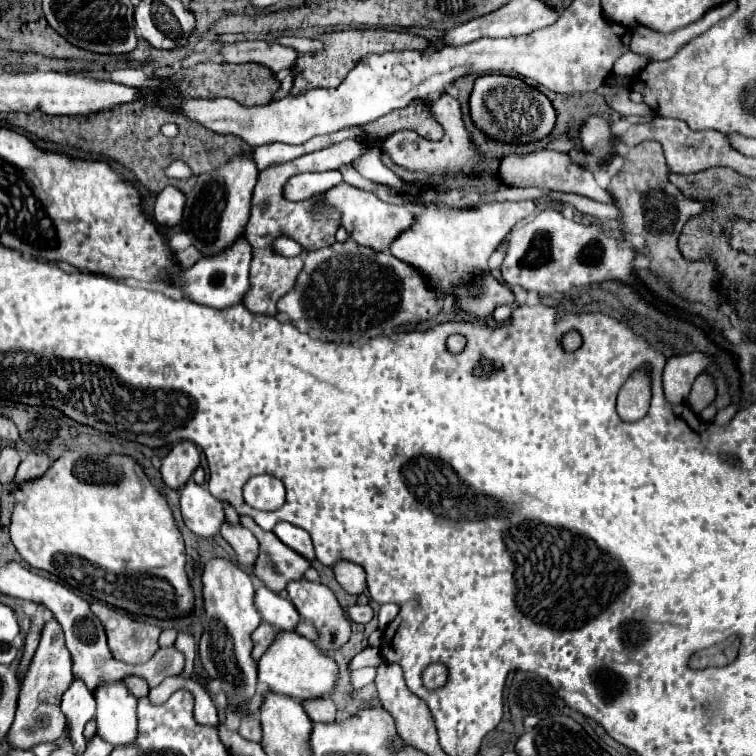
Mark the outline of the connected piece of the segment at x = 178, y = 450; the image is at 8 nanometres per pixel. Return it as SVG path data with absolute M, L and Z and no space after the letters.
M189 440L177 442L161 458L161 476L169 488L179 490L199 466L199 450Z

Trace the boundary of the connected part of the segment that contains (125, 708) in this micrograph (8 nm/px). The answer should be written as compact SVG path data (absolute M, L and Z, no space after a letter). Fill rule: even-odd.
M125 680L101 682L93 696L97 700L97 734L113 746L131 744L137 736L137 698L127 690Z

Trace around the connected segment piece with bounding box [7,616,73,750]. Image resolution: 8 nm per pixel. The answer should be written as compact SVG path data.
M51 616L43 628L43 636L39 642L39 648L35 652L35 660L31 662L29 672L25 674L19 702L17 702L17 714L11 724L11 730L7 734L7 742L11 746L21 748L21 750L31 750L39 742L55 742L63 736L65 730L65 716L61 712L61 696L73 682L73 672L71 672L71 654L65 646L63 630L59 622Z

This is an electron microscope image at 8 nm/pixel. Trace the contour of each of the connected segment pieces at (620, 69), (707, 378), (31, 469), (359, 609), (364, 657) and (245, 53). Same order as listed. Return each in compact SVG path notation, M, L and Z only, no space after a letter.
M629 52L629 54L623 54L623 56L615 62L613 74L619 74L619 76L635 76L635 74L637 74L639 70L643 70L647 64L649 64L647 58Z
M699 374L693 382L693 388L691 388L691 394L689 394L689 406L693 408L693 412L701 412L705 406L709 406L713 400L715 400L715 394L717 394L717 388L715 388L715 380L711 374Z
M29 452L29 454L21 460L21 464L19 464L19 470L17 470L15 480L17 480L17 484L21 484L21 482L25 482L25 480L39 478L39 476L43 476L43 474L47 472L47 468L49 468L49 456L47 456L45 452L41 452L41 454Z
M355 604L347 606L346 612L350 617L350 620L360 624L367 624L374 617L374 610L370 605Z
M357 654L351 662L349 662L349 672L357 670L357 668L365 668L365 666L379 666L383 662L381 654Z
M249 40L249 42L225 44L221 56L225 56L225 62L235 62L235 64L247 64L247 62L263 64L273 74L279 74L283 70L293 68L295 60L299 58L299 52L289 46L281 46L277 42Z

